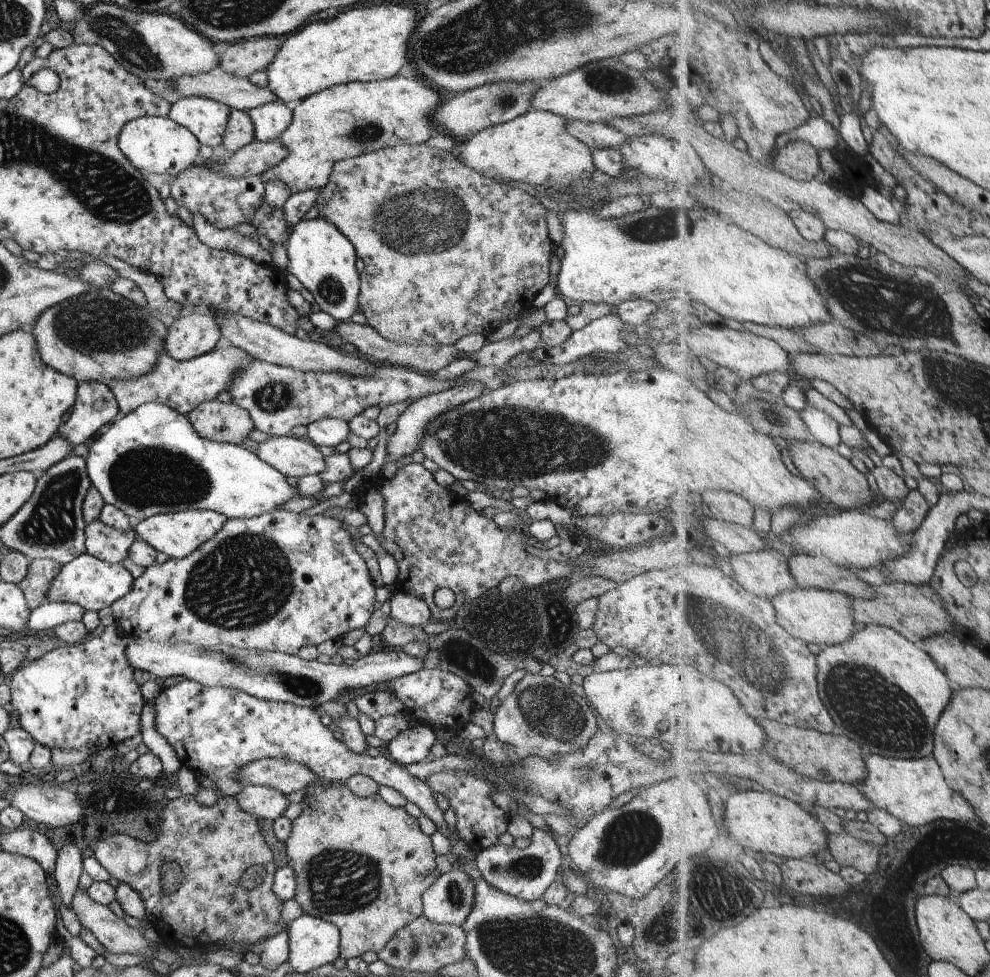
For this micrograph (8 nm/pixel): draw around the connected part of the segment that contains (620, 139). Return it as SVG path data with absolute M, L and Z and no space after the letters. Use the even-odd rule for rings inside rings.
M566 120L567 132L590 149L617 149L627 138L615 127L605 123L586 123L583 121Z

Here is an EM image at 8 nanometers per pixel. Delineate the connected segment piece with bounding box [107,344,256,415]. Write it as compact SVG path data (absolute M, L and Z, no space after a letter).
M232 344L223 348L214 348L186 361L178 361L167 354L161 354L149 374L136 379L116 380L107 386L112 390L118 409L123 415L130 413L143 403L161 403L182 415L187 415L199 404L215 399L219 392L227 391L234 373L241 371L242 367L252 360L256 359Z

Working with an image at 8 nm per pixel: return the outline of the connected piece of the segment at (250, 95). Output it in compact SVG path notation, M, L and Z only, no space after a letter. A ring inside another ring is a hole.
M219 67L203 74L168 81L173 83L181 97L205 97L240 111L248 111L277 100L274 92L267 87L258 87L250 83L248 77L227 74Z

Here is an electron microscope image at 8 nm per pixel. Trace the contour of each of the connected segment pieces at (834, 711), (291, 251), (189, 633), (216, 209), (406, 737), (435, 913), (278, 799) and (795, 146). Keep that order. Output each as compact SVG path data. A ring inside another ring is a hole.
M869 623L846 644L821 648L817 655L818 685L821 698L828 706L829 714L841 729L841 734L878 750L886 757L897 759L920 759L934 754L935 729L942 714L948 709L954 689L948 674L938 662L905 635L883 624Z
M324 218L300 220L292 226L286 240L287 268L283 274L291 274L313 294L320 310L336 321L349 319L358 311L360 277L355 269L356 250L353 245Z
M271 511L260 514L258 517L248 519L227 519L224 525L203 544L200 544L193 552L190 552L182 559L170 558L162 564L153 564L145 567L141 576L134 578L129 592L110 604L114 624L127 638L143 641L158 641L159 643L182 643L186 642L200 647L211 645L229 645L238 649L251 649L262 651L277 651L288 655L295 655L304 646L317 646L325 640L340 639L342 634L363 628L371 612L375 601L375 585L369 577L367 566L361 556L355 551L352 540L354 531L347 527L337 518L329 514L318 513L309 515L295 513L292 511Z
M205 163L182 170L170 186L170 195L177 206L185 206L192 215L199 213L216 229L250 222L253 211L262 203L263 194L264 188L259 176L228 177L219 171L213 172Z
M428 725L407 727L392 738L386 745L392 760L399 765L415 764L425 760L429 748L433 746L436 736Z
M453 866L451 871L440 874L435 882L424 890L421 895L422 915L430 922L438 925L455 925L459 927L470 913L473 899L474 884L470 876L457 866Z
M245 785L233 798L243 811L257 820L276 819L289 804L282 792L261 785Z
M806 140L791 141L779 150L771 165L800 181L820 176L819 149Z

